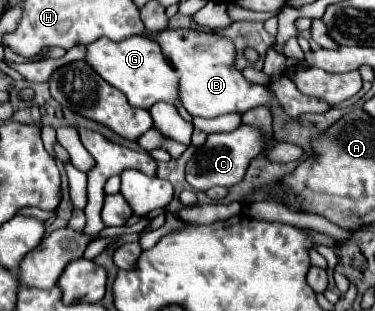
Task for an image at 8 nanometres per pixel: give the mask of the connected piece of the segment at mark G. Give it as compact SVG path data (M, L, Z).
M143 35L127 37L119 43L109 41L109 39L97 39L95 43L87 45L87 55L85 61L91 65L91 69L103 77L109 85L125 93L131 105L149 109L157 101L167 101L173 103L179 114L188 122L192 123L192 116L181 107L177 99L177 73L171 69L171 65L161 57L161 49L157 43L145 39Z

